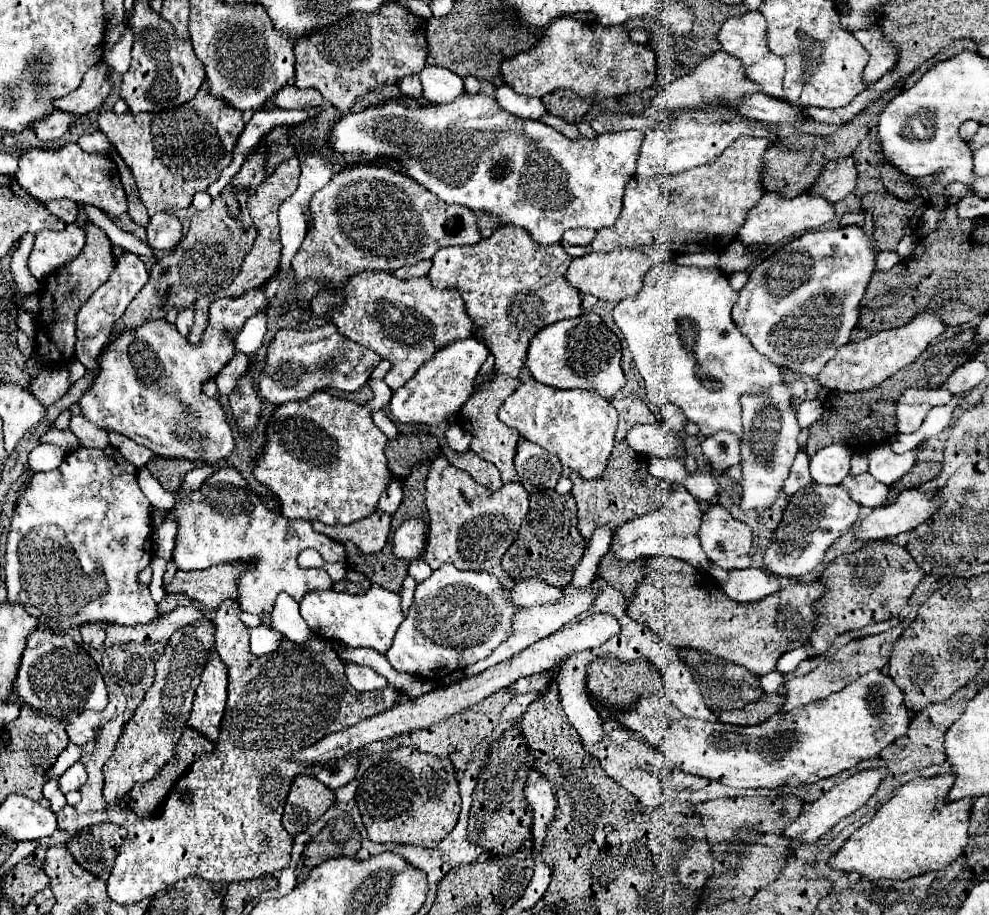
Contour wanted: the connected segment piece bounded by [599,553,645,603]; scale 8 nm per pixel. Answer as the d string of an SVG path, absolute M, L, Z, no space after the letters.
M607 553L599 563L599 577L607 585L613 585L621 593L625 593L627 601L631 603L631 597L635 593L637 583L641 581L641 577L645 577L645 567L643 565L645 565L645 561L625 563L625 561L613 559L611 553Z

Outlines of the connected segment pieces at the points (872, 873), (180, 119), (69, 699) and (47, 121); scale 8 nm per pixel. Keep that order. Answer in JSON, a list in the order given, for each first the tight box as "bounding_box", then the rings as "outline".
[{"bounding_box":[831,773,973,879],"outline":[[[953,773],[937,777],[917,777],[905,783],[885,805],[879,807],[875,817],[859,827],[851,839],[831,857],[833,869],[857,871],[869,879],[909,879],[927,871],[943,869],[943,863],[953,863],[959,851],[967,845],[967,829],[971,821],[973,801],[945,801],[949,789],[953,787]]]},{"bounding_box":[97,81,245,215],"outline":[[[207,81],[189,103],[171,111],[137,115],[131,111],[125,111],[123,115],[103,111],[97,125],[133,171],[139,197],[149,215],[169,209],[185,209],[191,205],[197,191],[207,191],[207,187],[219,179],[221,171],[231,163],[237,137],[245,127],[243,113],[233,109],[225,99],[209,93]]]},{"bounding_box":[15,629,109,719],"outline":[[[35,629],[29,635],[29,641],[21,655],[21,665],[15,679],[15,691],[29,707],[53,719],[69,717],[75,711],[75,707],[77,711],[81,709],[103,711],[105,705],[109,703],[107,685],[97,669],[95,659],[69,635],[53,633],[51,629],[45,631]]]},{"bounding_box":[33,111,79,141],"outline":[[[53,111],[45,115],[41,121],[33,121],[33,133],[37,139],[47,141],[47,139],[59,139],[63,133],[67,133],[69,121],[77,121],[79,117],[63,111]]]}]

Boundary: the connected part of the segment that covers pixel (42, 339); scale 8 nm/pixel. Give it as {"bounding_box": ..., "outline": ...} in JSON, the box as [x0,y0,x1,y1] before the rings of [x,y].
{"bounding_box":[27,225,115,375],"outline":[[[87,225],[87,243],[77,259],[59,267],[49,277],[43,279],[43,299],[41,299],[41,315],[37,319],[37,355],[29,357],[27,369],[29,375],[37,371],[37,365],[49,363],[67,363],[73,357],[75,349],[75,317],[77,309],[93,295],[97,287],[101,287],[109,273],[115,269],[115,257],[111,253],[111,241],[103,229],[97,225]]]}

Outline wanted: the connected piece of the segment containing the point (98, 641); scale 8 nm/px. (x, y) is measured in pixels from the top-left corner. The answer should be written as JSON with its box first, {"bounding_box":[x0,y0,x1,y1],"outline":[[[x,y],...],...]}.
{"bounding_box":[81,623,105,649],"outline":[[[89,623],[89,625],[81,625],[81,637],[85,643],[89,643],[91,647],[95,649],[101,649],[103,647],[103,641],[105,641],[105,631],[99,623]]]}

